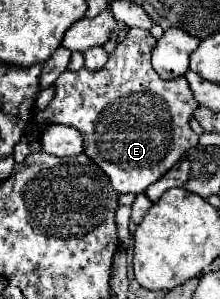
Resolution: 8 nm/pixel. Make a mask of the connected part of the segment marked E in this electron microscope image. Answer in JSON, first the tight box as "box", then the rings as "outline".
{"box":[36,29,198,193],"outline":[[[128,29],[128,35],[118,43],[116,51],[110,53],[108,63],[100,69],[100,71],[88,71],[88,69],[80,69],[80,71],[64,71],[60,79],[56,79],[54,83],[54,97],[50,101],[50,105],[46,109],[36,109],[36,123],[62,123],[62,125],[70,125],[74,129],[78,129],[84,137],[84,153],[108,175],[112,187],[116,193],[144,193],[148,185],[152,185],[154,181],[158,181],[176,161],[180,161],[182,153],[196,147],[198,145],[198,135],[190,129],[190,119],[198,107],[192,89],[188,87],[188,83],[184,81],[184,77],[176,77],[176,79],[162,79],[150,65],[150,49],[156,45],[156,39],[150,35],[150,31],[146,29]]]}

